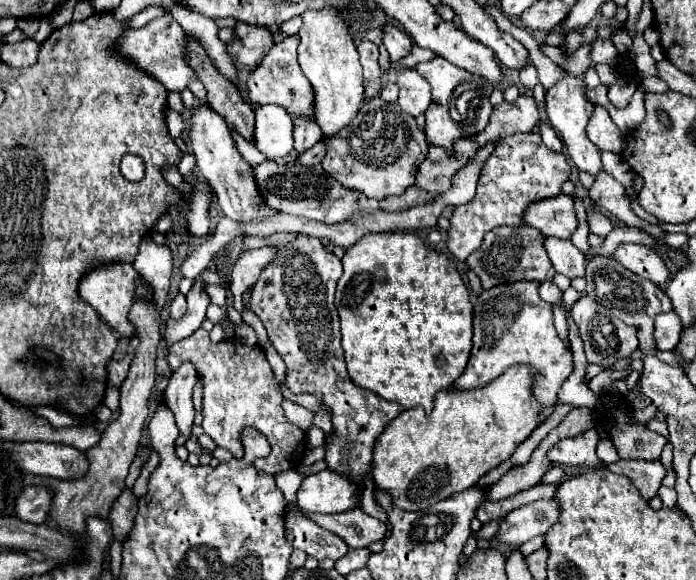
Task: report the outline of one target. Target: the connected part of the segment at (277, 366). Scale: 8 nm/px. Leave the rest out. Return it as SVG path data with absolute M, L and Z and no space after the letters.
M270 342L262 344L260 348L264 350L264 354L266 354L266 358L268 358L270 366L272 366L272 372L274 372L276 382L278 382L278 384L284 384L284 382L286 382L286 364L284 364L284 360L278 356L276 348L274 348Z

